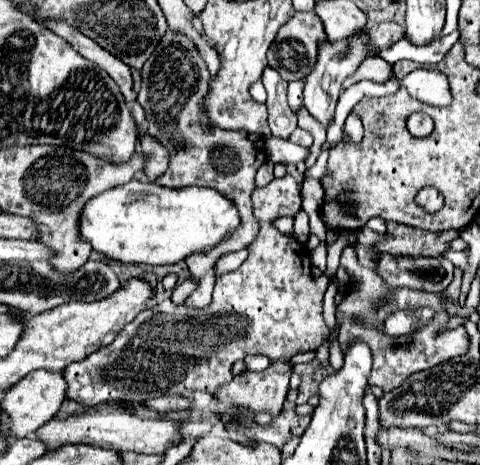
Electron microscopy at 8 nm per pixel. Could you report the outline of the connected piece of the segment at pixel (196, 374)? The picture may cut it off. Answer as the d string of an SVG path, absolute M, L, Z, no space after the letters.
M293 176L275 178L269 186L257 188L253 192L253 214L259 222L259 234L253 240L253 246L247 246L247 260L239 270L219 278L213 290L213 302L203 310L189 310L183 304L175 306L171 300L159 302L135 316L131 324L127 324L109 346L99 348L89 354L85 360L73 362L63 370L67 390L65 396L83 406L99 406L105 402L145 402L149 398L165 396L165 394L187 394L195 390L215 392L221 384L227 384L227 372L237 360L245 356L263 354L271 360L289 360L291 356L309 350L317 351L323 340L330 335L323 317L323 294L319 290L327 290L329 278L313 278L311 274L311 254L309 250L297 242L293 236L283 236L273 222L279 216L293 216L301 210L299 188Z

